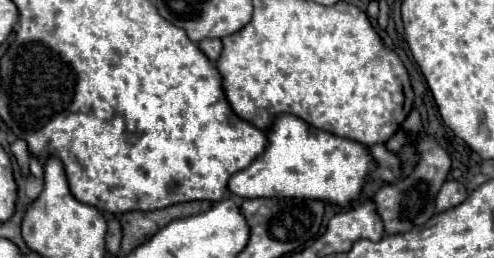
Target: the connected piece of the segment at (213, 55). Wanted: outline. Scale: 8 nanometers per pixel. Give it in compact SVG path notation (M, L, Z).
M208 38L208 40L202 40L198 42L198 48L206 54L206 58L214 64L220 56L220 50L222 50L222 42L218 38Z

